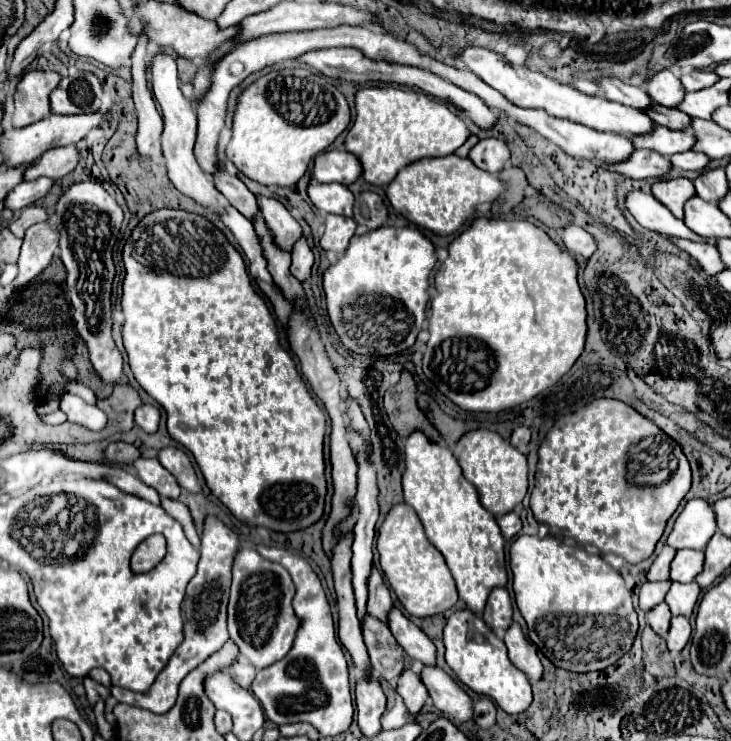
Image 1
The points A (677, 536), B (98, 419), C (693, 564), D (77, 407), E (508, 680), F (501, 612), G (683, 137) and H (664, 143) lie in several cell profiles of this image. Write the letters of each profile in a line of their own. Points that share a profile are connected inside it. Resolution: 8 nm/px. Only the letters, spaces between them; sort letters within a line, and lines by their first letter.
A
B D
C
E
F
G H

